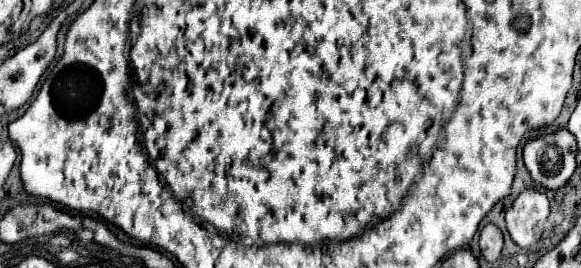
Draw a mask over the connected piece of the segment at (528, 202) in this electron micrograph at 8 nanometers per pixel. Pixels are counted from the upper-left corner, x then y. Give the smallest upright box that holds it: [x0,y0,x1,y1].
[505,189,549,249]

